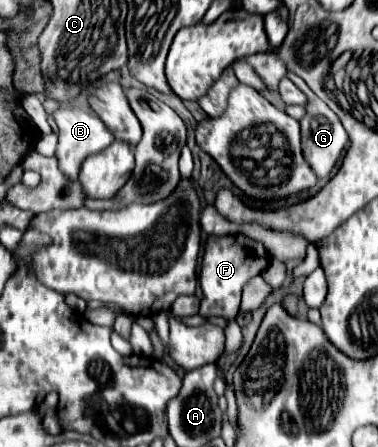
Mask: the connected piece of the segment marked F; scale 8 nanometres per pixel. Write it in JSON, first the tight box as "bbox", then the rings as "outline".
{"bbox":[199,234,269,318],"outline":[[[239,234],[235,236],[209,236],[203,262],[201,262],[201,274],[199,284],[203,290],[203,300],[199,314],[201,316],[223,316],[223,318],[237,318],[239,306],[241,306],[241,290],[247,284],[249,278],[255,274],[261,274],[261,270],[269,264],[267,250],[261,242],[255,242],[251,238],[243,238]]]}

